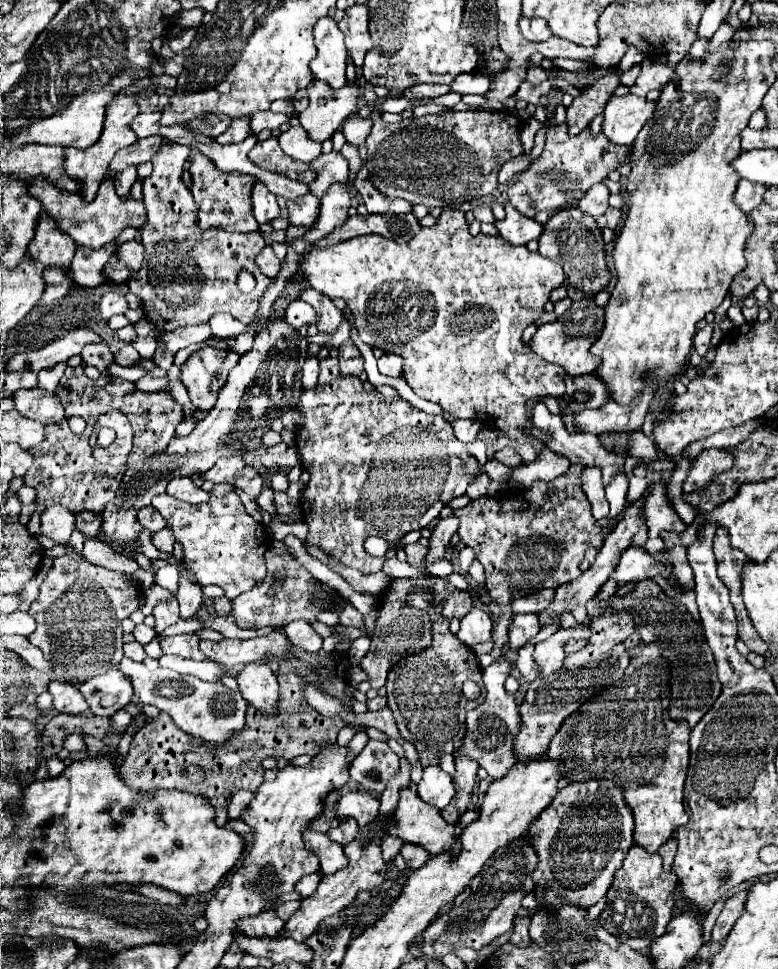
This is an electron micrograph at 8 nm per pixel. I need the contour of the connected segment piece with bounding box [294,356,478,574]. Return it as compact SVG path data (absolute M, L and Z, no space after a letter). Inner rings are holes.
M328 356L320 360L318 384L302 390L300 402L294 406L294 410L304 418L304 424L296 430L296 448L302 468L310 472L310 482L300 498L304 520L310 526L306 542L320 546L326 554L364 574L380 572L384 561L397 554L397 550L389 550L383 558L370 558L362 548L366 536L382 536L394 546L404 534L426 528L434 518L440 516L440 510L450 500L462 496L468 484L476 480L476 458L466 450L466 446L462 446L460 440L456 440L448 422L436 420L442 416L426 414L398 396L384 398L380 394L368 394L358 376L340 376L338 358ZM420 430L422 438L416 438L416 434L392 434ZM442 432L450 432L448 440L434 438L442 436Z

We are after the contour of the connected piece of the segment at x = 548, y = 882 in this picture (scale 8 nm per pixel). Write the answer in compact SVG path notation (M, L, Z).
M586 780L572 782L562 788L548 808L530 824L530 842L538 852L538 868L534 870L536 894L542 898L542 904L574 904L578 908L590 908L600 898L606 896L612 886L616 870L622 866L628 850L634 846L634 816L630 806L624 800L624 790L612 780Z

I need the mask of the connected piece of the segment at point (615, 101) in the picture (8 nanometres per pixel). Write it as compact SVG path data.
M626 94L620 98L612 96L604 108L602 132L614 144L630 146L634 144L646 120L654 114L654 108L656 108L654 102L634 94Z

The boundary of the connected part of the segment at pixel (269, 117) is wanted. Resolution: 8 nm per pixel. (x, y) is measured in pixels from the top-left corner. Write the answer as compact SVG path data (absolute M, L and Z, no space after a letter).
M256 112L250 120L250 128L254 134L258 134L260 130L268 128L268 130L276 130L280 128L284 122L290 122L290 116L288 114L276 114L276 112Z

